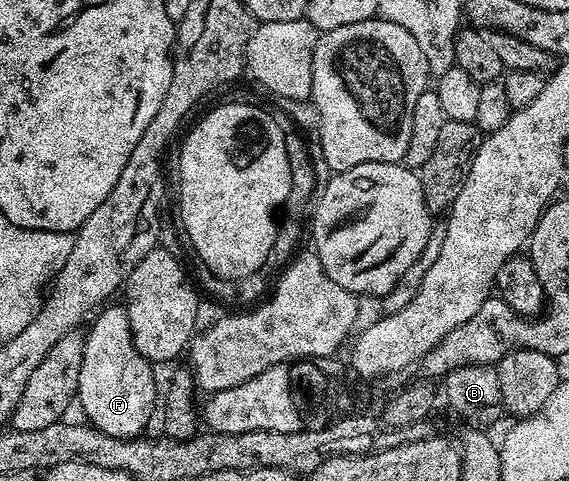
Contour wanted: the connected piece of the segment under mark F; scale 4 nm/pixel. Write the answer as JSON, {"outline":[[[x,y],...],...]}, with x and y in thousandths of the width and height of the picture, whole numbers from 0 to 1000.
{"outline":[[[190,630],[165,651],[158,667],[160,684],[151,684],[146,703],[146,742],[142,744],[142,778],[135,817],[137,846],[146,846],[151,879],[162,881],[185,902],[199,902],[199,911],[236,915],[253,904],[251,888],[265,873],[265,854],[274,854],[272,782],[265,775],[267,751],[257,748],[241,728],[234,711],[234,694],[227,678],[221,638],[214,630]]]}

